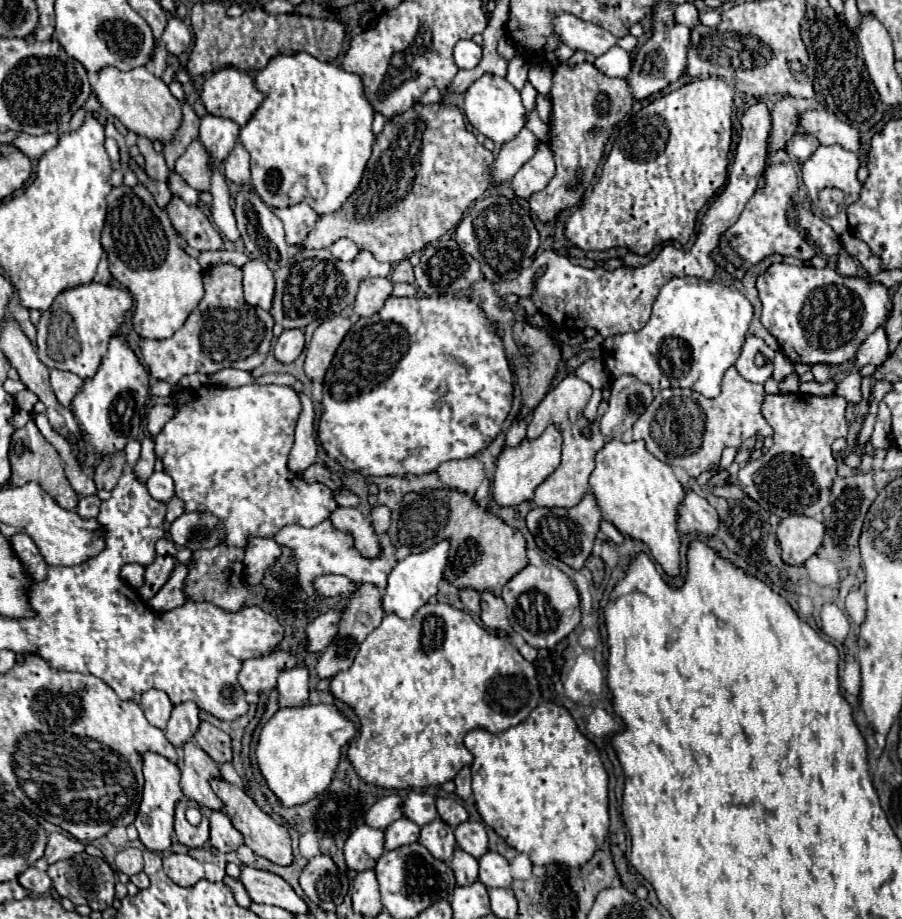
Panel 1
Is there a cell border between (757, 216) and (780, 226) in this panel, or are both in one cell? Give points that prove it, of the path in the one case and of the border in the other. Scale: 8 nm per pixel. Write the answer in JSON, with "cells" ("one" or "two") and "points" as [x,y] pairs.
{"cells":"one","points":[[776,226]]}

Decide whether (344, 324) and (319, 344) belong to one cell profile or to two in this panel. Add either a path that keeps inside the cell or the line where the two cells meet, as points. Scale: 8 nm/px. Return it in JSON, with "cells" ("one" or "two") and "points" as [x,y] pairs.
{"cells":"one","points":[[328,328]]}

